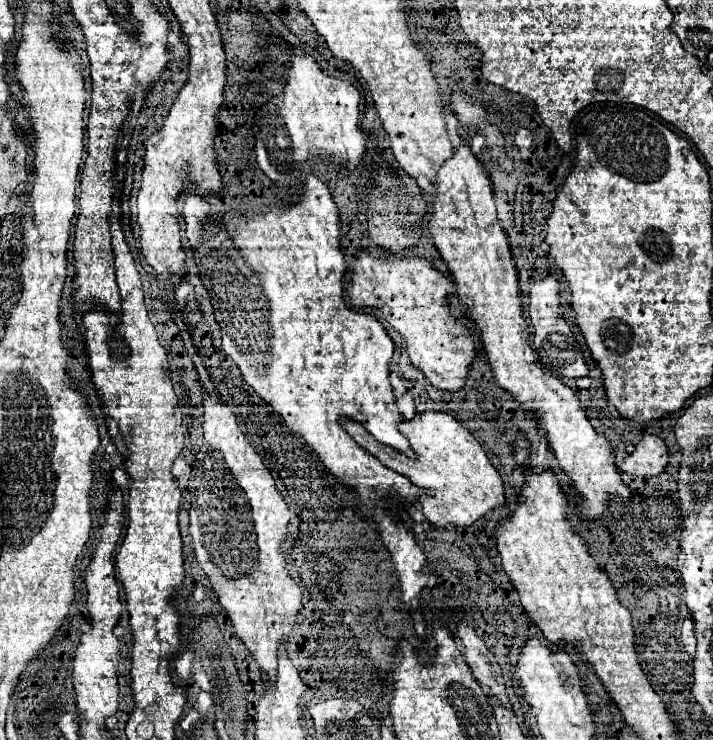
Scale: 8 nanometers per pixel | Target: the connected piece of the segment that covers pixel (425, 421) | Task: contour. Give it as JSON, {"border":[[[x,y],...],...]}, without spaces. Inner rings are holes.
{"border":[[[417,413],[413,421],[403,421],[399,429],[403,435],[407,435],[411,449],[417,453],[417,461],[411,461],[409,457],[385,445],[373,451],[373,455],[385,467],[409,477],[413,485],[435,491],[433,497],[423,495],[419,499],[423,505],[423,515],[433,527],[445,529],[447,525],[453,525],[467,529],[487,511],[497,509],[505,503],[505,489],[499,471],[491,465],[477,439],[449,413]]]}

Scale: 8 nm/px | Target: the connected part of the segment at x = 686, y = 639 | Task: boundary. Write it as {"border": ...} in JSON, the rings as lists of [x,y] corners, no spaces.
{"border":[[[685,619],[683,627],[681,627],[681,643],[683,643],[683,649],[685,649],[687,653],[695,653],[697,639],[695,639],[695,627],[693,627],[693,619]]]}

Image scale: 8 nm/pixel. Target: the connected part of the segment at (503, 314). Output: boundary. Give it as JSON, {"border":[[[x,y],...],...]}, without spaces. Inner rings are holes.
{"border":[[[461,143],[455,149],[455,155],[445,161],[445,169],[439,171],[435,189],[435,211],[429,219],[429,229],[435,239],[435,247],[445,259],[455,281],[457,295],[451,297],[451,301],[461,305],[465,317],[469,317],[479,329],[487,361],[499,387],[505,389],[519,407],[537,421],[539,427],[545,429],[545,437],[559,461],[559,467],[569,477],[575,493],[583,497],[579,519],[585,523],[591,519],[603,519],[609,499],[617,497],[625,503],[631,499],[631,489],[621,481],[611,443],[603,435],[595,433],[575,391],[535,365],[509,241],[497,219],[491,181],[483,173],[469,145]]]}

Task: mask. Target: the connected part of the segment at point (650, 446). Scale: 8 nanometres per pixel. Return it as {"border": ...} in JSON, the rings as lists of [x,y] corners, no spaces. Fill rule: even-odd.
{"border":[[[643,435],[635,451],[629,457],[625,457],[619,469],[621,473],[629,473],[633,477],[647,479],[647,477],[663,473],[667,459],[669,459],[669,451],[663,439],[657,435]]]}

